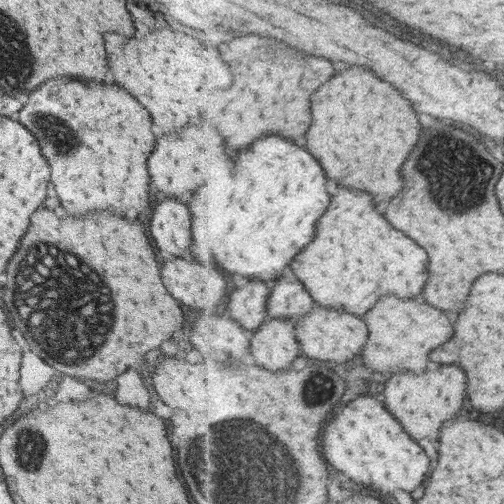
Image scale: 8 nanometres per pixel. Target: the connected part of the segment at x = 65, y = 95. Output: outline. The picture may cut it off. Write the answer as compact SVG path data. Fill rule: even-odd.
M54 78L46 84L38 86L30 94L28 104L20 109L17 121L28 130L32 130L34 138L40 142L40 150L50 164L50 182L54 184L56 196L64 206L66 214L78 216L90 210L112 210L134 220L138 214L148 210L150 194L148 184L150 176L146 170L146 162L154 150L156 138L152 132L152 122L148 110L136 102L128 92L120 90L118 86L96 84L96 82L80 82L68 78ZM60 128L74 130L74 132L58 132Z

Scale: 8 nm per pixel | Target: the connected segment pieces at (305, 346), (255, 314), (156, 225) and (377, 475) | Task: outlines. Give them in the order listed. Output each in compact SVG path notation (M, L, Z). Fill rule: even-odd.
M319 303L312 312L298 320L297 328L297 337L301 342L304 355L319 363L329 363L334 366L344 362L352 363L354 358L361 356L364 346L370 340L370 328L364 320L356 318L354 314L348 314L348 312L344 314L340 310L334 310Z
M259 278L236 281L229 312L244 328L254 332L270 317L273 288ZM240 282L248 282L240 286Z
M166 200L154 208L150 236L156 246L168 254L182 256L192 242L190 212L178 200Z
M370 396L348 404L344 412L330 422L326 430L328 436L324 438L324 452L332 466L346 472L358 484L380 490L382 494L394 494L398 490L412 494L426 482L432 460L386 406Z

